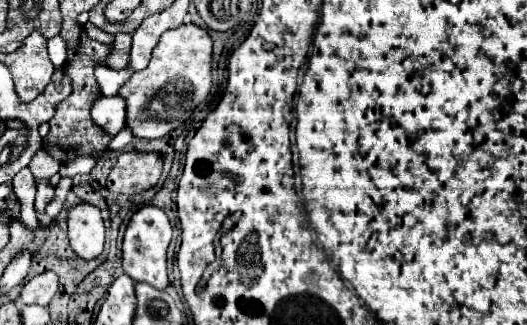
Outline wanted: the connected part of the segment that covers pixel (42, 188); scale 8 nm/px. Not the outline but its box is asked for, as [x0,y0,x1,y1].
[35,179,55,212]

